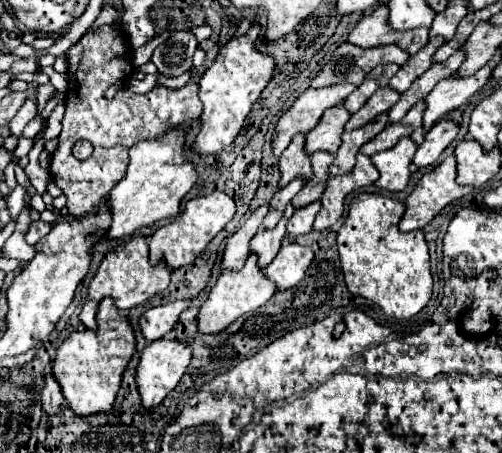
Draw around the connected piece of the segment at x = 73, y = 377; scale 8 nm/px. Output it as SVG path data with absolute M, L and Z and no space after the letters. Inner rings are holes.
M105 297L97 309L97 329L71 333L53 357L53 377L61 385L61 393L75 415L87 417L101 411L111 411L119 391L121 375L135 351L135 337L127 317L119 315L113 299Z

